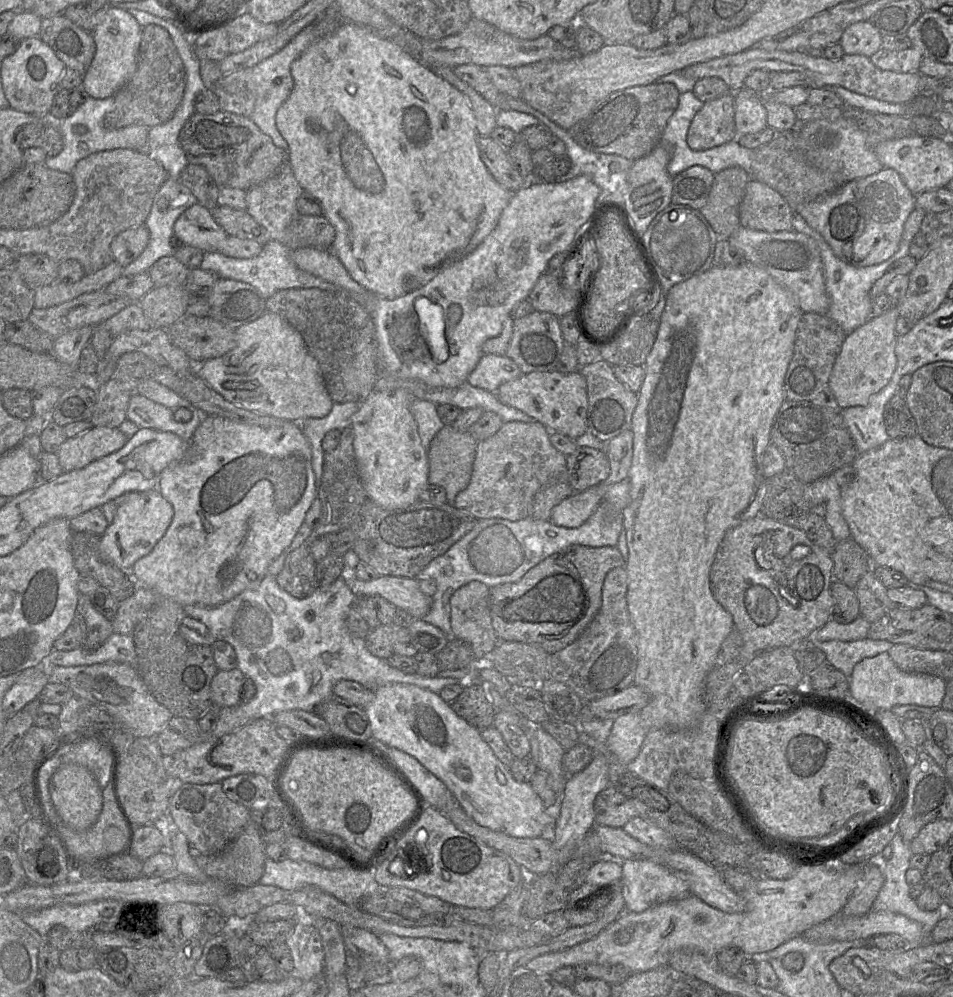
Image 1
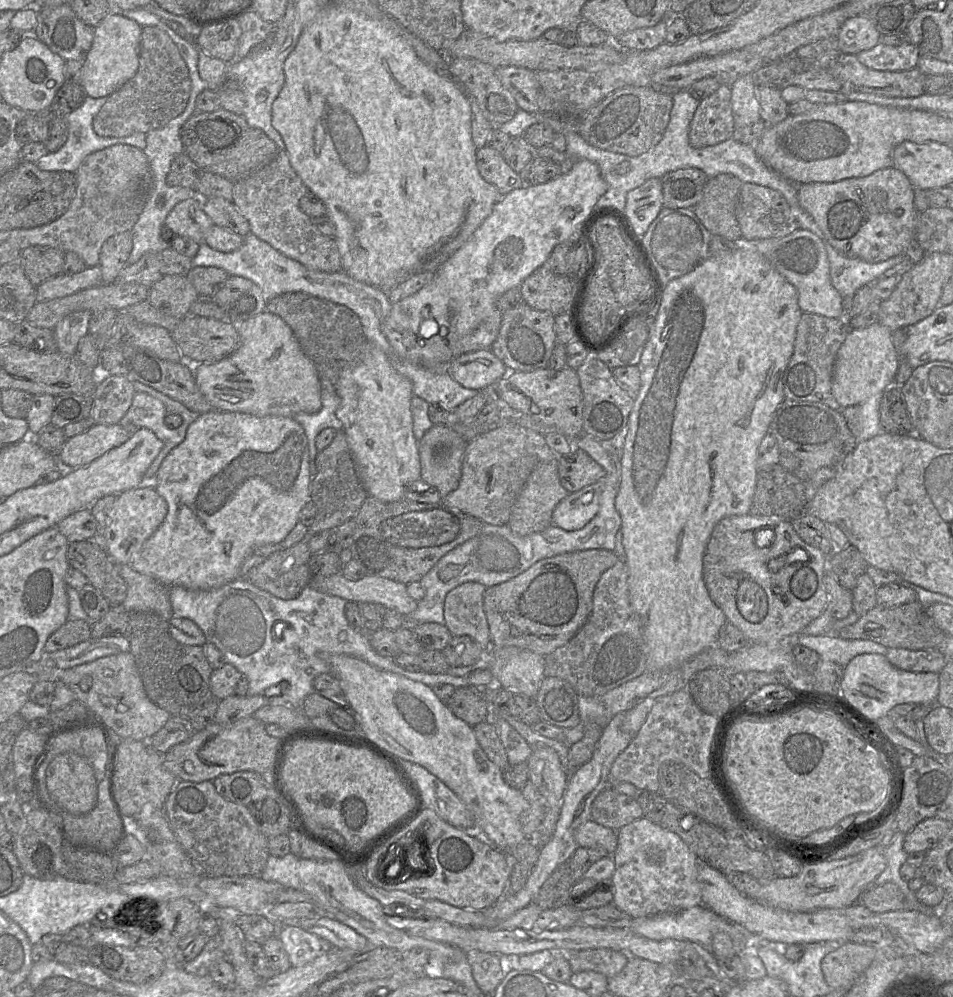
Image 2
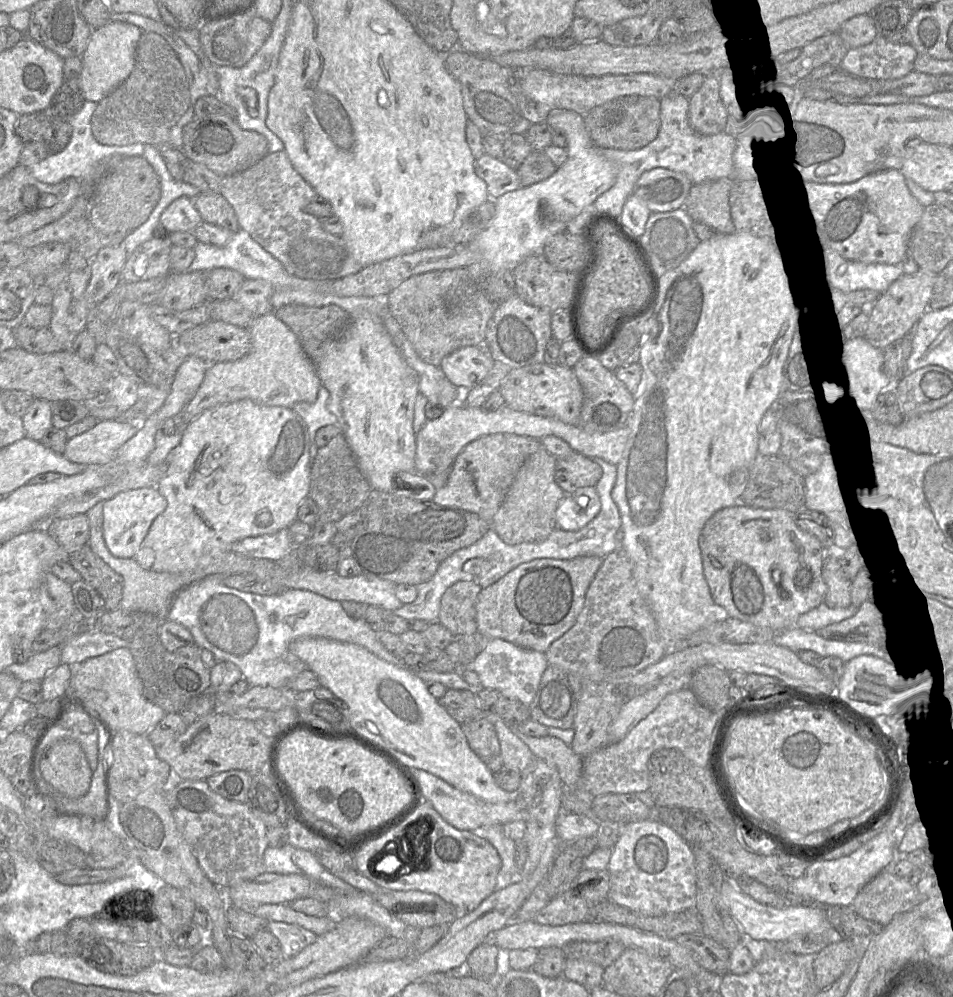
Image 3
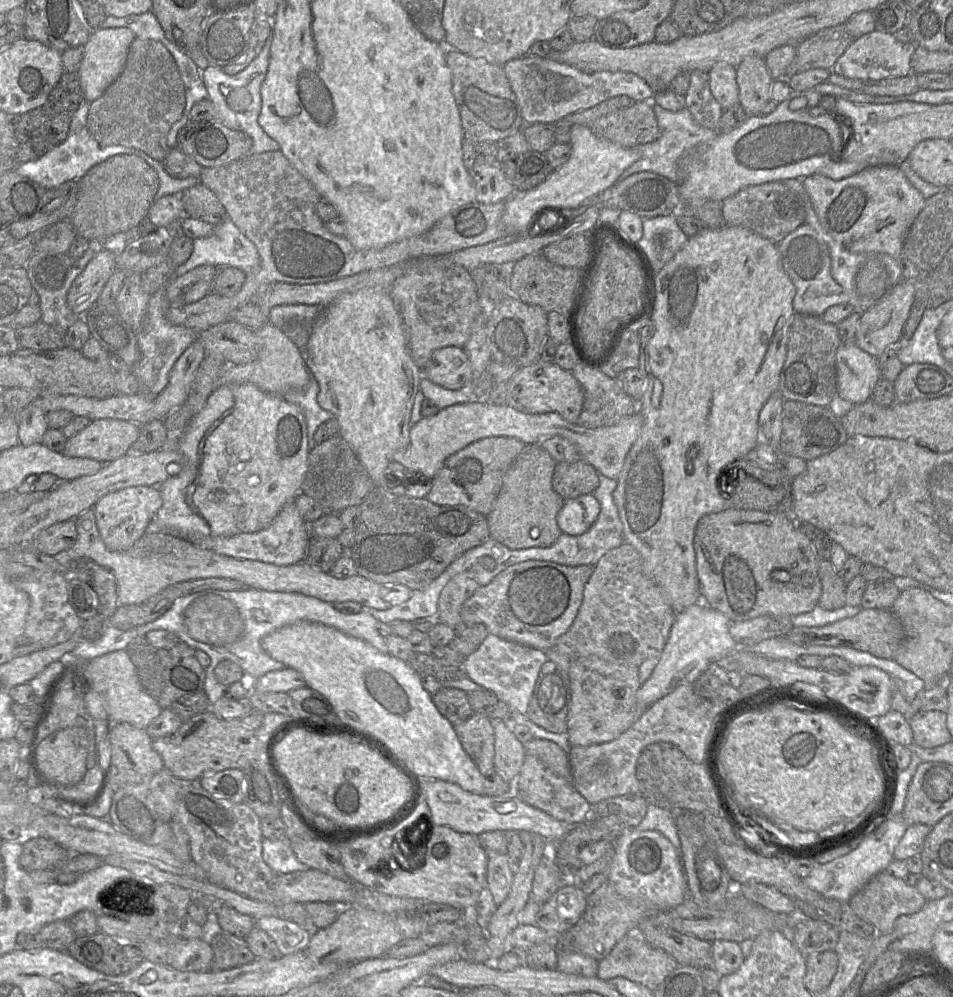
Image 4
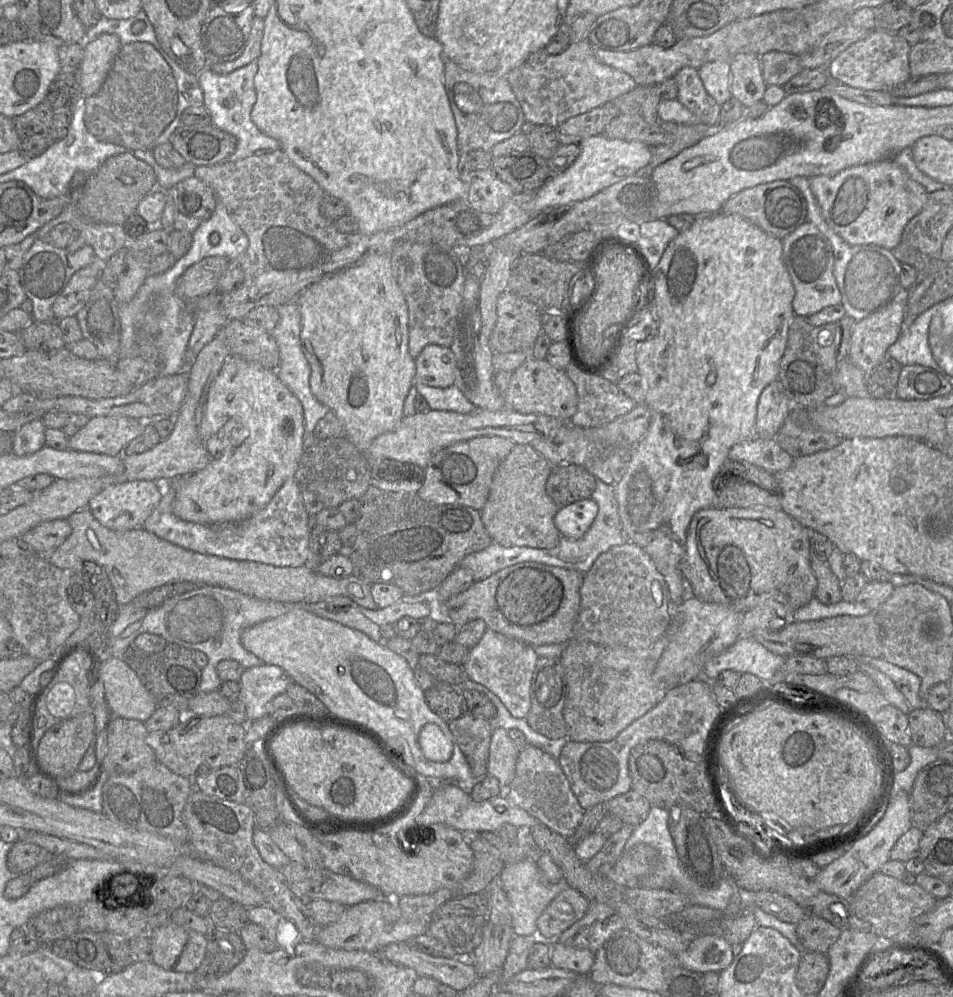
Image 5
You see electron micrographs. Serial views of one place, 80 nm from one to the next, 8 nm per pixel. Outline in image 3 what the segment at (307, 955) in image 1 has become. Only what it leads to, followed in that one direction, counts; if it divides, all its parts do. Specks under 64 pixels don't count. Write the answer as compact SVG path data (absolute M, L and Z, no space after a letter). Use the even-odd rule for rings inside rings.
M268 921L267 930L274 935L284 954L284 960L299 954L317 939L317 935L296 924Z

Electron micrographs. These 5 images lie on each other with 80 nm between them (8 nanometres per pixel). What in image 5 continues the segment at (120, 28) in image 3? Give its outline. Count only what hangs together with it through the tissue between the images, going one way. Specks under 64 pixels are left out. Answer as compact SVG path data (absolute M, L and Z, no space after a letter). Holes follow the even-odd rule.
M108 33L83 44L84 56L80 71L84 97L95 95L100 90L121 47L119 37Z

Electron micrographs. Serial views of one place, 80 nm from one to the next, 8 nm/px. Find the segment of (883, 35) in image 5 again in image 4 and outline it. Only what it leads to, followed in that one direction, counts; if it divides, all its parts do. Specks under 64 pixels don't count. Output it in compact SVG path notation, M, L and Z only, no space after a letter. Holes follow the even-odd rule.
M874 30L854 39L838 58L831 72L846 78L872 81L905 77L911 73L911 57L916 47L916 43L900 42L893 34Z

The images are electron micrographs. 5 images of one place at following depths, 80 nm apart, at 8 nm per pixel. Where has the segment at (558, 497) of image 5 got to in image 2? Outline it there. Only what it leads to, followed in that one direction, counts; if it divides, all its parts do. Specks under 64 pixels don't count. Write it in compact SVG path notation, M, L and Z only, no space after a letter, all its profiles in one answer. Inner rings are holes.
M579 448L557 456L557 469L561 485L573 493L605 477L604 468Z

